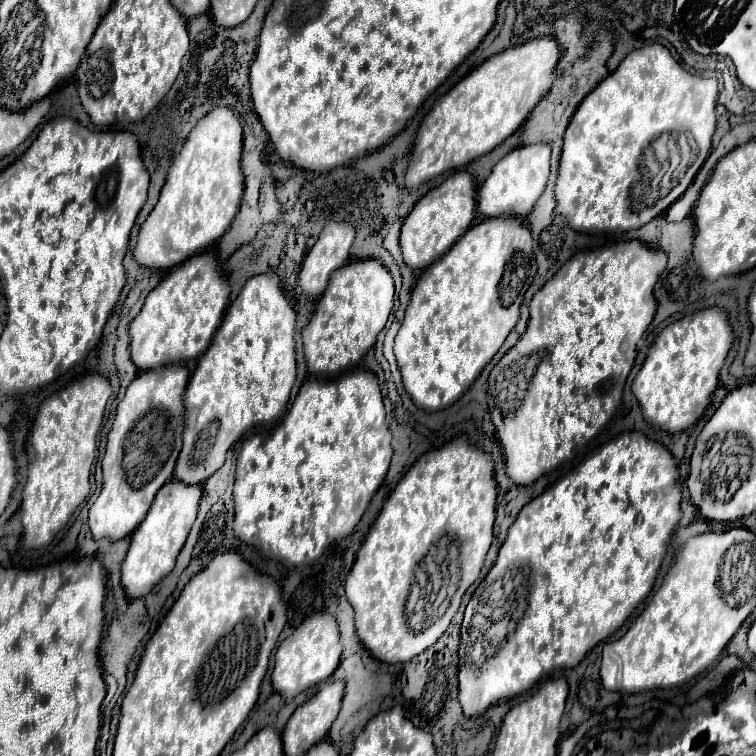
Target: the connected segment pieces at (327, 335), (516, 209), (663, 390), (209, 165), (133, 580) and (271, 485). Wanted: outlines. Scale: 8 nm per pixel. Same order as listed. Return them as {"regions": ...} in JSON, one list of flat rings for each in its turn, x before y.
{"regions":[[[377,259,351,261,343,265,339,271,333,271,327,289,315,307,311,321,303,327,303,349,305,349,307,369,311,373,333,373,357,363,375,345,379,331,385,327,393,307,393,293,395,293,393,277,387,271,387,267]],[[535,143,535,145,523,145,509,151,491,171,487,181,479,187,477,193,477,211,483,217,499,217,499,215,511,215,511,217,527,217,545,191,547,179,549,179,549,155,551,147,547,143]],[[709,307,667,325,653,341,647,359,633,381,633,393,645,421,679,433,689,429,707,409,709,397,719,383,719,369,731,349,733,331,725,311]],[[215,107,203,117,195,129,189,133,181,153,173,159,173,165,167,173,167,181,161,189,159,201,153,211,147,215,141,231,139,241,133,249,135,261,145,267,153,269,171,269,185,259,201,253,205,247,213,245,231,225,233,217,239,211,241,195,243,195,243,171,241,171,241,147,243,147,243,127,239,119,227,107]],[[171,479,171,481,167,481,167,487,163,487,163,491,159,491,147,517,135,529,131,545,129,545,123,565,121,565,121,583,123,583,125,595,129,599,139,599,139,597,147,595,167,573,171,573,171,569,175,567,177,555,179,555,181,547,185,545,185,539,197,517,199,501,201,501,199,485,191,487,191,485,183,485,175,479]],[[356,368,334,381,311,379,303,383,289,415,271,435,255,435,243,443,233,487,233,533,269,559,285,565,313,563,327,547,357,527,371,497,385,479,391,455,391,433,385,425,383,395,373,373]]]}

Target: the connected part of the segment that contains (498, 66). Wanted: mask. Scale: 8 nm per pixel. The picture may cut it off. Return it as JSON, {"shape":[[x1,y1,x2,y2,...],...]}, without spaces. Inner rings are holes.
{"shape":[[539,37,533,41,527,41,523,45,511,47,507,51,501,51,487,61,483,61,475,71,471,71,467,77,463,77,451,91,447,91,433,109,425,115,421,127,417,129,415,143,411,149,411,161,409,169,405,173,403,185,405,189,415,189,421,183,449,171,449,169,461,169,473,159,487,155,493,151,499,143,503,143,509,135,513,135,521,123,527,119,531,109,537,105,537,101,549,91,553,79,555,79,555,67,559,61,559,45,553,37]]}

